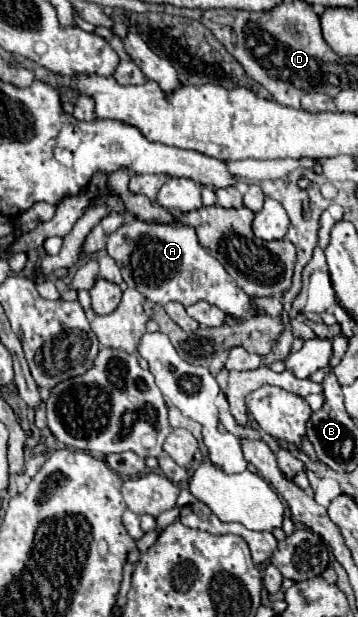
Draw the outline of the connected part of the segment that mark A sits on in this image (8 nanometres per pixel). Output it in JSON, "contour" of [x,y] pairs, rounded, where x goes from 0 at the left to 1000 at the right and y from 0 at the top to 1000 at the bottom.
{"contour":[[[374,353],[307,379],[296,405],[341,434],[346,457],[447,496],[464,496],[475,486],[508,496],[575,486],[670,519],[693,519],[715,509],[698,499],[698,480],[654,460],[620,428],[553,395],[542,373],[514,363],[408,363]]]}

